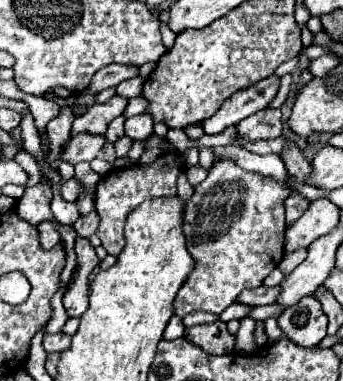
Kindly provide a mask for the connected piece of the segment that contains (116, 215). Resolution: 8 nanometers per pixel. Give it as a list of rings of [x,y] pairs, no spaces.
[[[166,152],[160,156],[156,162],[146,164],[146,166],[126,166],[126,168],[116,168],[102,176],[102,180],[96,186],[96,212],[100,216],[100,226],[96,230],[98,238],[102,240],[102,246],[108,250],[108,254],[118,256],[120,250],[124,248],[124,222],[126,216],[138,208],[146,198],[154,196],[174,196],[176,194],[176,178],[182,170],[182,156],[176,152]]]

